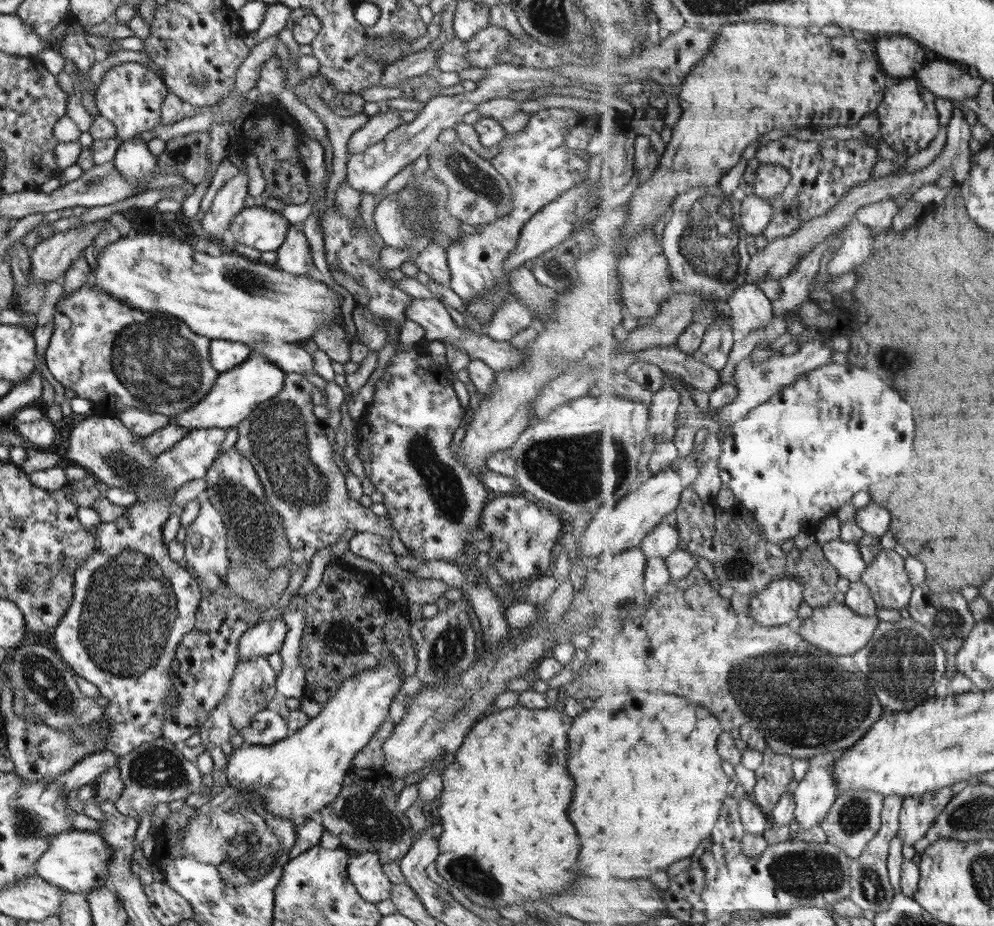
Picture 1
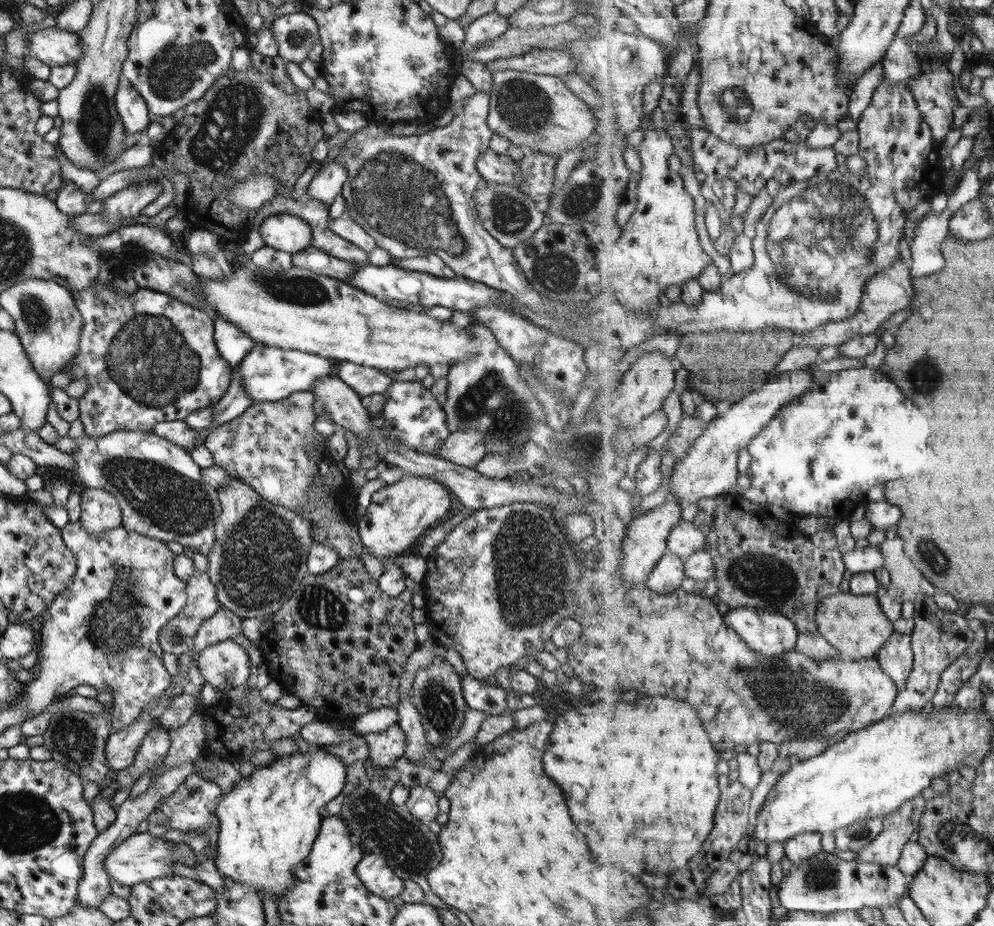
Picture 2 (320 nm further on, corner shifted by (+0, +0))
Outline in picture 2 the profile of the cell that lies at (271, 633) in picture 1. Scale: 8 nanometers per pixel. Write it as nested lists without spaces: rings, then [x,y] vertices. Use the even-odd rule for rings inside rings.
[[[232,639],[222,640],[206,646],[196,656],[196,667],[203,680],[216,688],[220,695],[225,695],[230,688],[245,687],[250,671],[249,659],[243,647]]]

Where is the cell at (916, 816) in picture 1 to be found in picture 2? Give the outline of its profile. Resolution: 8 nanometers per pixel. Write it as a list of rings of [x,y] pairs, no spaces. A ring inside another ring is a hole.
[[[916,796],[900,809],[885,816],[881,834],[858,853],[859,860],[875,865],[897,865],[905,845],[920,826],[926,809],[925,798]]]

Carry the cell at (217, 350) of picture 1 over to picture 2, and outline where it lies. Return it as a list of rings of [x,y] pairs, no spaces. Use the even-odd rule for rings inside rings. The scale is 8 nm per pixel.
[[[216,316],[212,321],[212,337],[219,356],[231,367],[251,350],[254,343],[243,331],[240,331],[231,321]]]

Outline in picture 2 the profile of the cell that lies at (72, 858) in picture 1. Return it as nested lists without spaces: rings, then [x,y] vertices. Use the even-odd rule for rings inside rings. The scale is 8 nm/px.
[[[135,832],[121,844],[114,846],[104,858],[102,865],[109,880],[113,879],[121,886],[131,887],[147,880],[173,875],[174,873],[171,871],[173,864],[177,864],[173,845],[159,837],[152,837],[147,832]]]

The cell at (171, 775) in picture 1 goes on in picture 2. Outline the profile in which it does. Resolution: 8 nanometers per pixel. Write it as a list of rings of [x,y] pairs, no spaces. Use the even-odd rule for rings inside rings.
[[[191,772],[171,792],[159,811],[167,817],[167,824],[173,830],[205,832],[211,818],[216,816],[216,806],[222,798],[215,783]]]

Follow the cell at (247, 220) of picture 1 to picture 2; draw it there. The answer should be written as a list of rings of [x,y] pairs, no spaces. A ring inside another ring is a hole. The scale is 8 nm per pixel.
[[[275,213],[266,216],[259,225],[259,236],[264,246],[293,254],[310,246],[310,226],[298,216]]]

